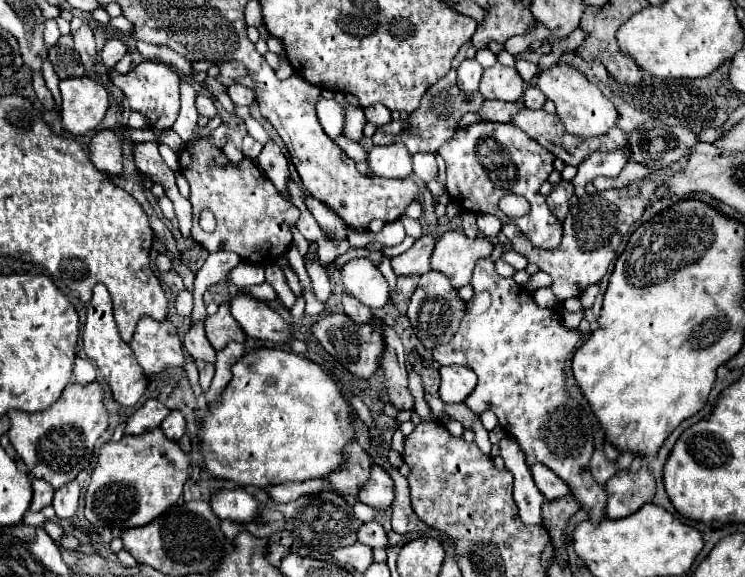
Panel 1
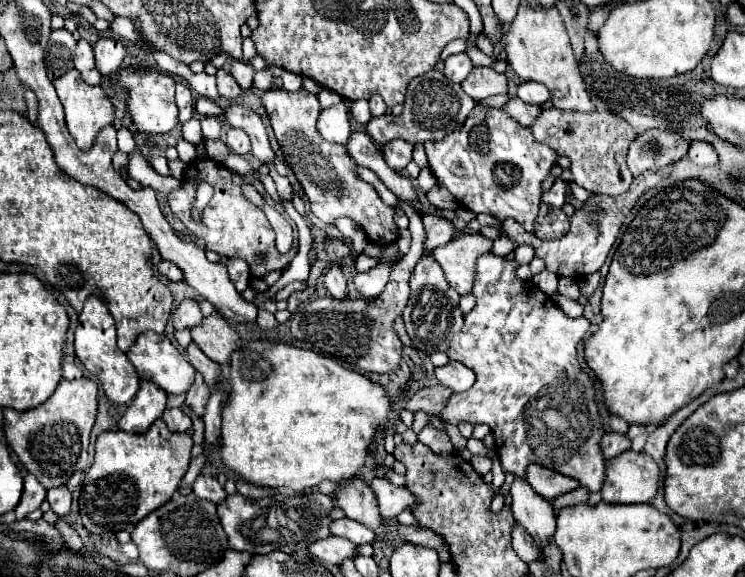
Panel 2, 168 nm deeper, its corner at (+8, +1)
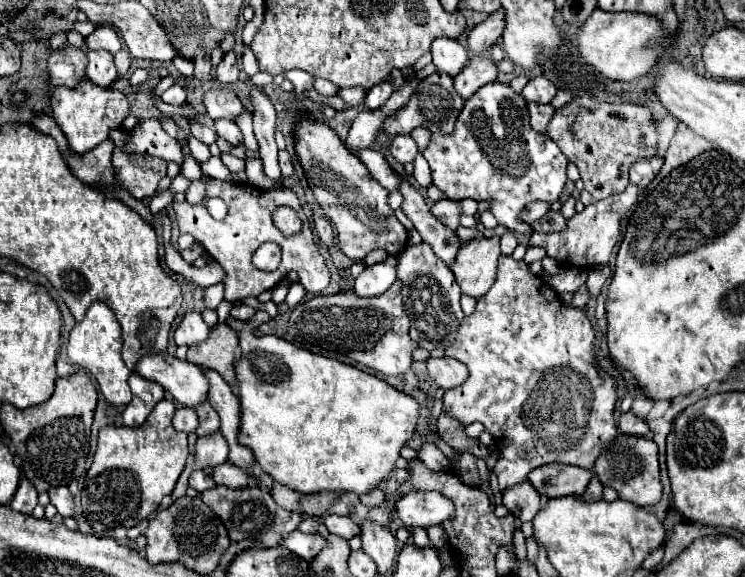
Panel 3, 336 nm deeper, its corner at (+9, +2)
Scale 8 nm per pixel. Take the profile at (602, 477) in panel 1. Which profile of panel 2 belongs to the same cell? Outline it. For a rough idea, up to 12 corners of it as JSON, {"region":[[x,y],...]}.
{"region":[[607,432],[601,440],[605,460],[629,450],[627,434]]}

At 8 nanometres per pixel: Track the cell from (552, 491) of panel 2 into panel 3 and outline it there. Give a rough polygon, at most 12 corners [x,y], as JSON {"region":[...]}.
{"region":[[542,465],[528,481],[544,497],[582,495],[592,471]]}

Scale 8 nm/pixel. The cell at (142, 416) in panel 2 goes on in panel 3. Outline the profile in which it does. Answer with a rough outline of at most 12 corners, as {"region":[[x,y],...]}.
{"region":[[136,373],[128,383],[132,401],[124,409],[126,427],[140,427],[164,387]]}

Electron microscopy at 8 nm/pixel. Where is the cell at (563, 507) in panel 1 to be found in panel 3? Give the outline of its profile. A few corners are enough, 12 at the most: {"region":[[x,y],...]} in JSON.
{"region":[[596,475],[590,479],[582,499],[602,499],[602,483]]}

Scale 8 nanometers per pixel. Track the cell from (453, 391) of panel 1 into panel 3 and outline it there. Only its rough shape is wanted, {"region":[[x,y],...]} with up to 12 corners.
{"region":[[450,357],[428,359],[428,373],[442,389],[460,387],[468,367]]}

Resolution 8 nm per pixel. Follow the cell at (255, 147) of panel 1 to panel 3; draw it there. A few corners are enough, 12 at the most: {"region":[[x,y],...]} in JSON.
{"region":[[216,121],[216,133],[230,145],[242,145],[242,131],[234,121]]}

